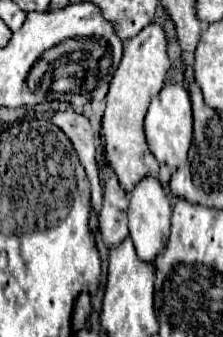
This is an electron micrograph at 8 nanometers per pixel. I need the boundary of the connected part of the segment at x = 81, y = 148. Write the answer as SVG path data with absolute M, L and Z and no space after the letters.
M72 110L56 112L52 116L52 122L70 138L74 144L74 150L90 178L92 184L92 208L98 214L102 206L102 186L98 180L98 166L96 166L96 138L92 132L92 126L86 116L80 116Z

